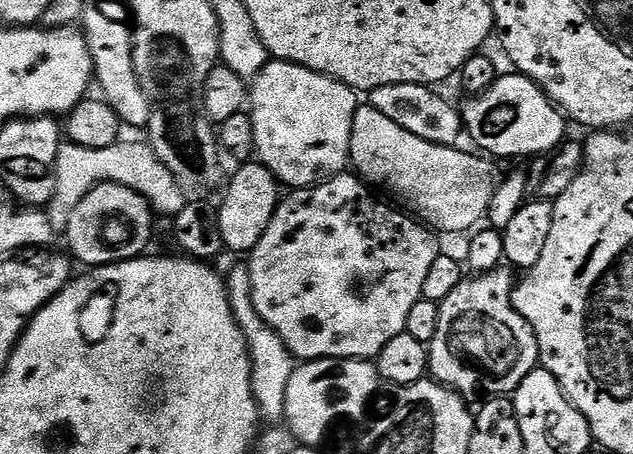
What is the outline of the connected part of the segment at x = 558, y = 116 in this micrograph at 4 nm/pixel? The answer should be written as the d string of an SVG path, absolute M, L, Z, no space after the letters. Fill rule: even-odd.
M518 72L510 73L497 77L482 95L468 97L468 102L462 104L462 125L466 133L471 133L472 140L480 146L478 149L488 150L483 152L492 159L530 160L558 151L568 137L568 119L554 102L547 99L547 93L533 79Z

